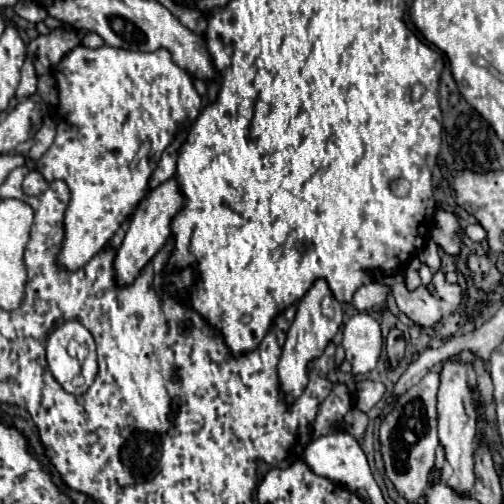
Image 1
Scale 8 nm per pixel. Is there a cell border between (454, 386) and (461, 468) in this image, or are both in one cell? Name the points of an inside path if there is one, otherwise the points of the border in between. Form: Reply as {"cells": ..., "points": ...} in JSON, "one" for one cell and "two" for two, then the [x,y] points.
{"cells":"one","points":[[461,437],[464,453]]}

